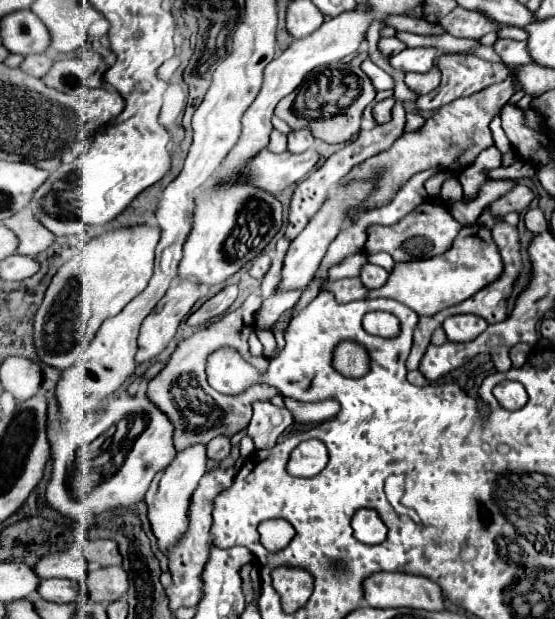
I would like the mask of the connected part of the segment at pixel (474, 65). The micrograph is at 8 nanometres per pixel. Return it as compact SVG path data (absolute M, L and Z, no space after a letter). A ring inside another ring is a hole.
M445 56L445 60L441 60L441 72L443 72L441 86L429 94L423 94L419 98L419 102L415 102L415 106L419 110L439 110L441 106L445 106L457 98L471 96L471 94L475 94L475 92L479 92L491 84L503 82L509 76L509 68L505 64L489 62L489 60L483 60L479 56Z

